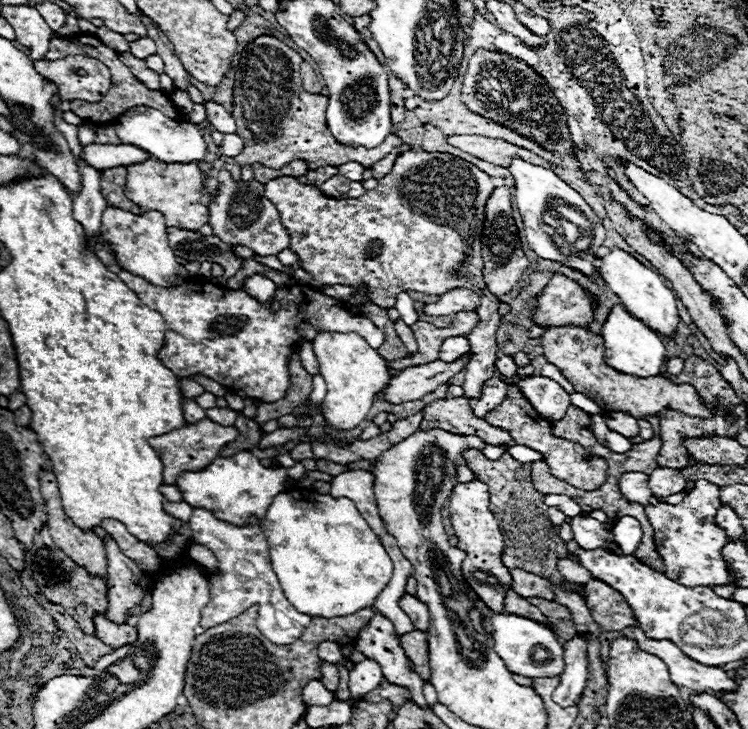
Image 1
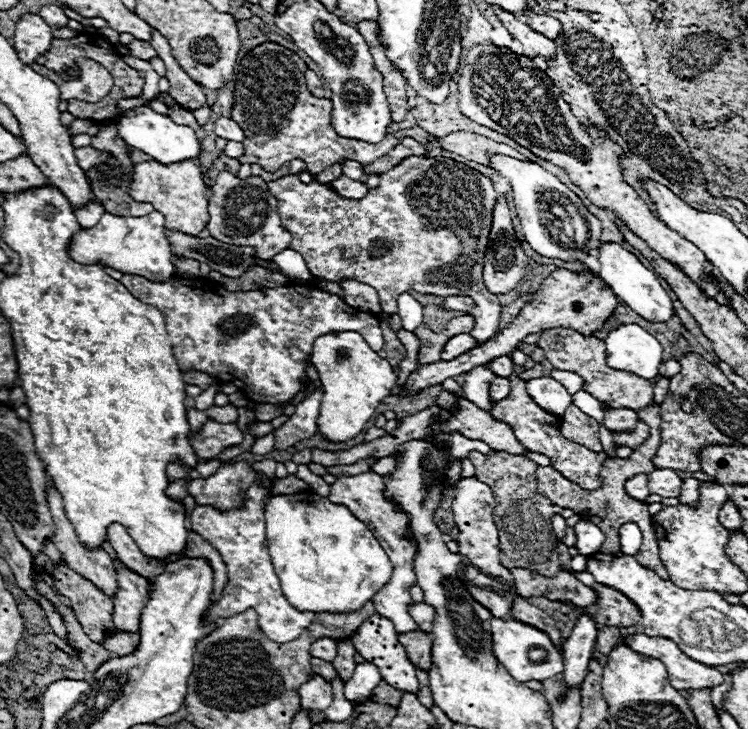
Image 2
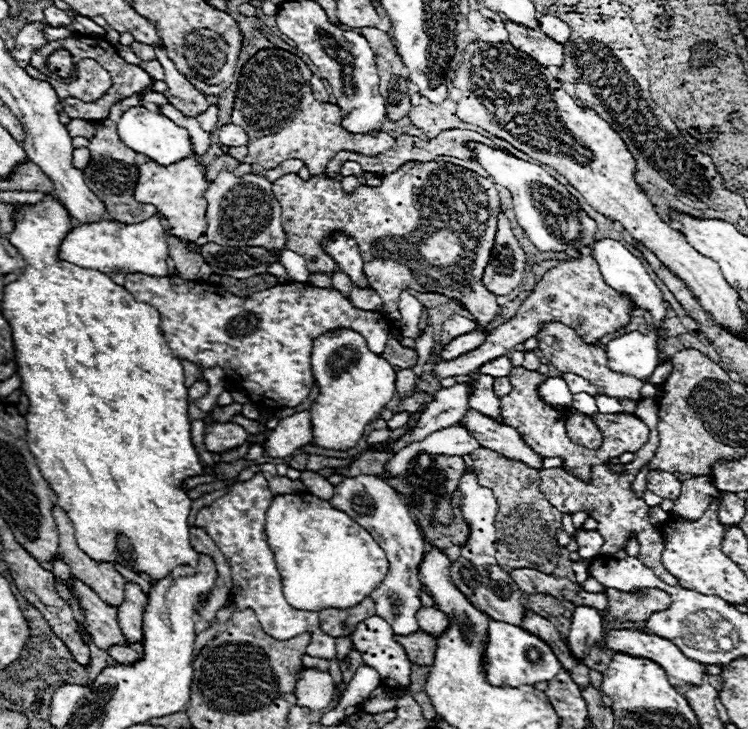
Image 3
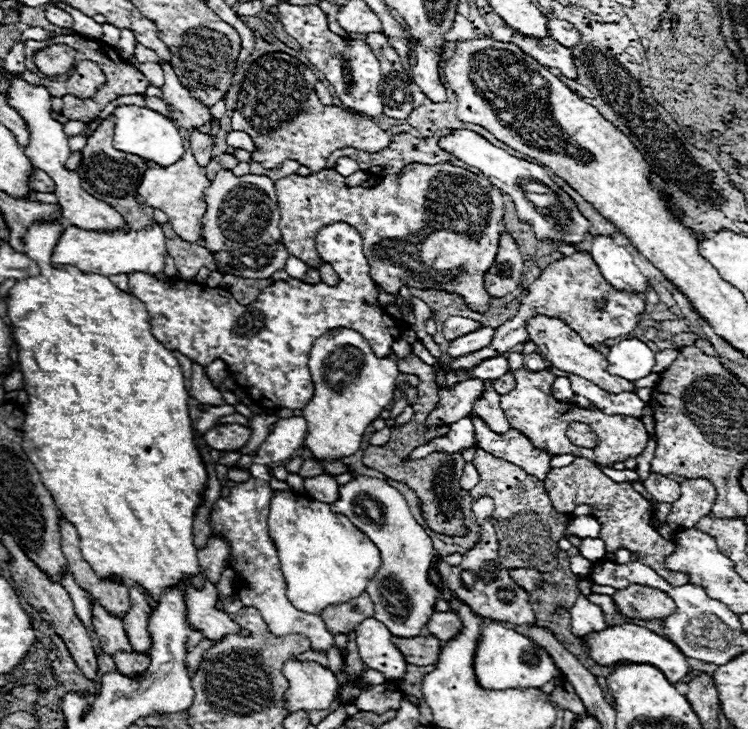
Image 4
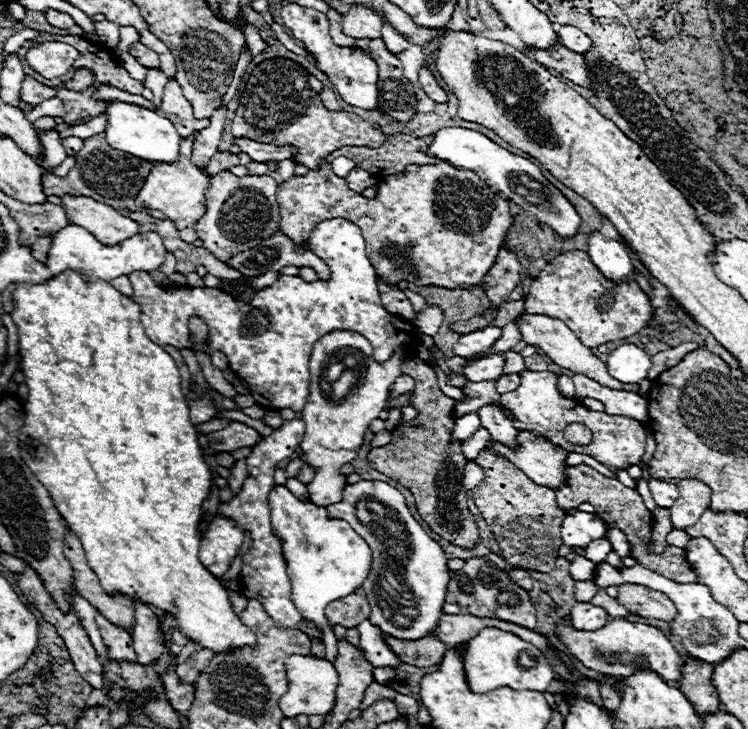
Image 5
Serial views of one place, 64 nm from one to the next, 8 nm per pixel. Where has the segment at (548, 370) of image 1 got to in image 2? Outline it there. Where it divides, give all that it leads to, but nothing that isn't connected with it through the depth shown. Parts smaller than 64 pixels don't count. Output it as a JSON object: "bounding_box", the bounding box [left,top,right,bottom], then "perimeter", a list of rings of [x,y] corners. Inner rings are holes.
{"bounding_box":[552,370,584,394],"perimeter":[[[552,370],[552,376],[556,380],[560,380],[564,384],[564,388],[570,392],[570,394],[576,394],[578,390],[582,390],[582,384],[584,380],[576,374],[570,374],[570,372],[560,372],[560,370]]]}

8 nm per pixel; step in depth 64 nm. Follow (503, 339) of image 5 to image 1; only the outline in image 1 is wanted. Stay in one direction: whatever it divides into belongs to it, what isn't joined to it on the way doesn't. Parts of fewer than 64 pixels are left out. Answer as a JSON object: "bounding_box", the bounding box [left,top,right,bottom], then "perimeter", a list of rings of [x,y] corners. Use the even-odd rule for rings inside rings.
{"bounding_box":[382,274,594,404],"perimeter":[[[554,274],[544,290],[536,296],[538,306],[534,308],[534,326],[580,326],[588,330],[594,322],[594,294],[588,294],[576,280],[564,274]],[[470,354],[454,362],[436,360],[432,364],[420,364],[396,372],[388,388],[382,392],[382,398],[392,404],[402,404],[410,400],[420,400],[428,392],[436,390],[440,384],[446,384],[456,372],[464,370],[470,362]]]}

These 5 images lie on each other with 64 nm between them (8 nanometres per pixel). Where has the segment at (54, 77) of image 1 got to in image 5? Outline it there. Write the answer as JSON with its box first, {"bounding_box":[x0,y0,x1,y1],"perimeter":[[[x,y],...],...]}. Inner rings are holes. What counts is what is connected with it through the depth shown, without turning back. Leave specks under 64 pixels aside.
{"bounding_box":[22,70,94,104],"perimeter":[[[78,70],[78,72],[74,74],[74,78],[72,78],[70,82],[66,82],[64,86],[66,86],[66,88],[70,88],[70,90],[80,92],[80,90],[90,88],[90,86],[92,86],[92,82],[94,82],[92,72],[88,72],[88,70]],[[26,76],[22,80],[22,100],[24,102],[28,102],[28,104],[40,104],[40,102],[44,102],[48,98],[54,98],[54,96],[56,96],[56,90],[36,82],[34,78]]]}

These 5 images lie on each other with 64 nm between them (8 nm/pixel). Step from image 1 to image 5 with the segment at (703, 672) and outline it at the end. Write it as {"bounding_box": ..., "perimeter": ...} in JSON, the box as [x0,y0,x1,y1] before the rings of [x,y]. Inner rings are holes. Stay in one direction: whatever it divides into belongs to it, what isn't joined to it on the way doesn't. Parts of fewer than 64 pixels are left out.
{"bounding_box":[556,618,680,682],"perimeter":[[[612,618],[598,630],[576,630],[570,622],[562,620],[556,622],[556,634],[558,640],[568,648],[570,656],[574,656],[582,666],[606,674],[606,676],[632,676],[632,672],[640,672],[642,668],[648,668],[656,672],[664,682],[676,682],[680,678],[680,654],[668,640],[668,636],[648,624],[640,622],[628,622],[624,618]]]}

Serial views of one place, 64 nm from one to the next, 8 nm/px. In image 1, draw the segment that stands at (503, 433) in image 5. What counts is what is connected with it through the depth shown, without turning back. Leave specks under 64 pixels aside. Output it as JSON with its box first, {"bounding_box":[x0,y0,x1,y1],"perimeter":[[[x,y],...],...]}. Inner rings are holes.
{"bounding_box":[264,150,502,398],"perimeter":[[[410,150],[398,156],[392,170],[380,178],[374,190],[366,190],[360,198],[328,198],[320,192],[318,186],[300,184],[294,176],[282,176],[270,180],[264,188],[266,196],[276,204],[280,212],[280,220],[284,228],[290,232],[290,250],[300,256],[304,270],[312,276],[310,286],[352,286],[352,284],[368,284],[372,292],[372,300],[380,308],[394,308],[396,296],[400,292],[416,290],[422,294],[436,294],[442,296],[454,288],[468,288],[480,296],[480,306],[476,314],[480,318],[478,326],[470,340],[470,352],[474,358],[466,368],[466,380],[462,384],[466,398],[480,398],[484,380],[496,374],[496,330],[502,320],[498,306],[498,296],[490,294],[484,280],[482,280],[482,230],[486,220],[486,200],[490,192],[494,192],[492,178],[472,166],[470,162],[440,154],[440,152],[424,152],[424,150]],[[400,174],[408,174],[412,180],[400,180]]]}

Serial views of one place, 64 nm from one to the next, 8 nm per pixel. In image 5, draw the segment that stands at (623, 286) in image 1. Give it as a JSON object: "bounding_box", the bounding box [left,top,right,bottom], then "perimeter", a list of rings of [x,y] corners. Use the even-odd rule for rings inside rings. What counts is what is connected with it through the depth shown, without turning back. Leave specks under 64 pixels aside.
{"bounding_box":[588,230,632,280],"perimeter":[[[598,230],[588,234],[588,256],[596,268],[608,276],[608,280],[632,278],[632,260],[628,258],[626,246],[602,236]]]}

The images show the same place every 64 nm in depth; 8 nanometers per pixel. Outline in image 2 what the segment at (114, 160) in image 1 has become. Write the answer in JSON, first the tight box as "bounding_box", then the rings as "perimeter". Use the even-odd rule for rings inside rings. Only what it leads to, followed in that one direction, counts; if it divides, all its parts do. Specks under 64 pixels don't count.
{"bounding_box":[76,146,106,170],"perimeter":[[[90,146],[76,148],[76,158],[78,158],[78,164],[80,164],[82,170],[88,170],[88,168],[92,168],[92,166],[106,160],[102,154],[98,154],[98,150],[92,150]]]}

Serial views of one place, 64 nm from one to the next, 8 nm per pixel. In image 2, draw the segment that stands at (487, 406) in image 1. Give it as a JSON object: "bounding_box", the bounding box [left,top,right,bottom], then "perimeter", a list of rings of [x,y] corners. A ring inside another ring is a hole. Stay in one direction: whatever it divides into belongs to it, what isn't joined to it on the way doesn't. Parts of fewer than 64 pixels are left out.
{"bounding_box":[490,376,510,402],"perimeter":[[[496,376],[496,378],[492,380],[492,384],[490,384],[492,400],[498,402],[498,400],[502,400],[504,396],[508,396],[508,392],[510,392],[510,382],[508,382],[508,378],[500,378],[500,376]]]}

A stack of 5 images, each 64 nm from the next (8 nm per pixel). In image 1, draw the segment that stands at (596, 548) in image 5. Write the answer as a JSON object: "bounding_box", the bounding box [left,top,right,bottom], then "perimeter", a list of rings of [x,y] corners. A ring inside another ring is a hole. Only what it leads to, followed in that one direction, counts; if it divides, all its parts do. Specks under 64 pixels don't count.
{"bounding_box":[570,516,612,550],"perimeter":[[[574,516],[570,526],[572,526],[574,540],[584,550],[602,548],[606,542],[612,540],[612,536],[604,530],[604,526],[598,520],[590,518],[590,516]]]}

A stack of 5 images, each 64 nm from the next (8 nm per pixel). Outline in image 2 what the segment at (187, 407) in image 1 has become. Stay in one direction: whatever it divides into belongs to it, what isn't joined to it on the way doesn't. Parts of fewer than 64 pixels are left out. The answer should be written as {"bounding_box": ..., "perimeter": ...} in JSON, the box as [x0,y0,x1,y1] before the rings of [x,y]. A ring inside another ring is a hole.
{"bounding_box":[188,408,208,434],"perimeter":[[[190,408],[190,410],[188,410],[188,422],[190,422],[190,428],[192,428],[194,434],[204,426],[206,420],[208,420],[208,416],[206,416],[204,412],[200,412],[200,410],[196,410],[196,408]]]}

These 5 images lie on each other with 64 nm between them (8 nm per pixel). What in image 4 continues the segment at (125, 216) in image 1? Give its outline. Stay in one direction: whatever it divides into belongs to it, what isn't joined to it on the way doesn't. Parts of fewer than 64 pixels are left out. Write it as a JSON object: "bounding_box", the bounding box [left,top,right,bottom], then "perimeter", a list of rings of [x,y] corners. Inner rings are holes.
{"bounding_box":[52,226,166,276],"perimeter":[[[78,226],[64,228],[54,254],[52,264],[72,264],[84,272],[96,272],[102,276],[116,276],[120,272],[146,272],[146,274],[158,274],[164,270],[164,258],[166,258],[166,244],[164,244],[164,232],[160,226],[148,226],[144,230],[132,230],[128,234],[116,232],[116,234],[100,234],[92,230],[82,230]]]}

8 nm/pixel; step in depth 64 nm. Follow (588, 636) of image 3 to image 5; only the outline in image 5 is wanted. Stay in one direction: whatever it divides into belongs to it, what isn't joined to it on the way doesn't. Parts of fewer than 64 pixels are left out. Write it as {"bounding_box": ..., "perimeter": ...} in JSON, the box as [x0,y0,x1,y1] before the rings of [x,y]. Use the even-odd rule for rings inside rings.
{"bounding_box":[572,604,608,630],"perimeter":[[[574,604],[572,608],[572,626],[578,630],[596,630],[608,622],[608,614],[600,606],[592,604]]]}

